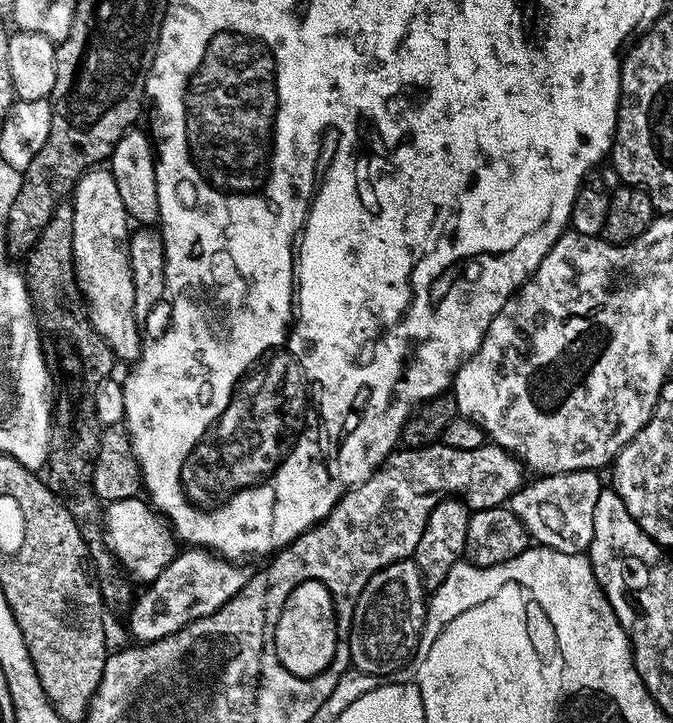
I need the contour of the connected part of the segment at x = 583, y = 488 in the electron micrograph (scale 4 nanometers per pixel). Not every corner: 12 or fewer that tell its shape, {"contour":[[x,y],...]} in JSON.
{"contour":[[595,471],[525,483],[510,507],[537,545],[587,553]]}

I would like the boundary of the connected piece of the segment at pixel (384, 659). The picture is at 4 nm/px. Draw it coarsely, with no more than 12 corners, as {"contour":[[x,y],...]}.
{"contour":[[415,559],[374,574],[352,615],[351,667],[392,678],[421,647]]}

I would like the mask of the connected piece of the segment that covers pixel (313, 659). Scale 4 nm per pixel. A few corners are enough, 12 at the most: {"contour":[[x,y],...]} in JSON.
{"contour":[[296,586],[273,632],[285,673],[308,679],[333,660],[335,600]]}

